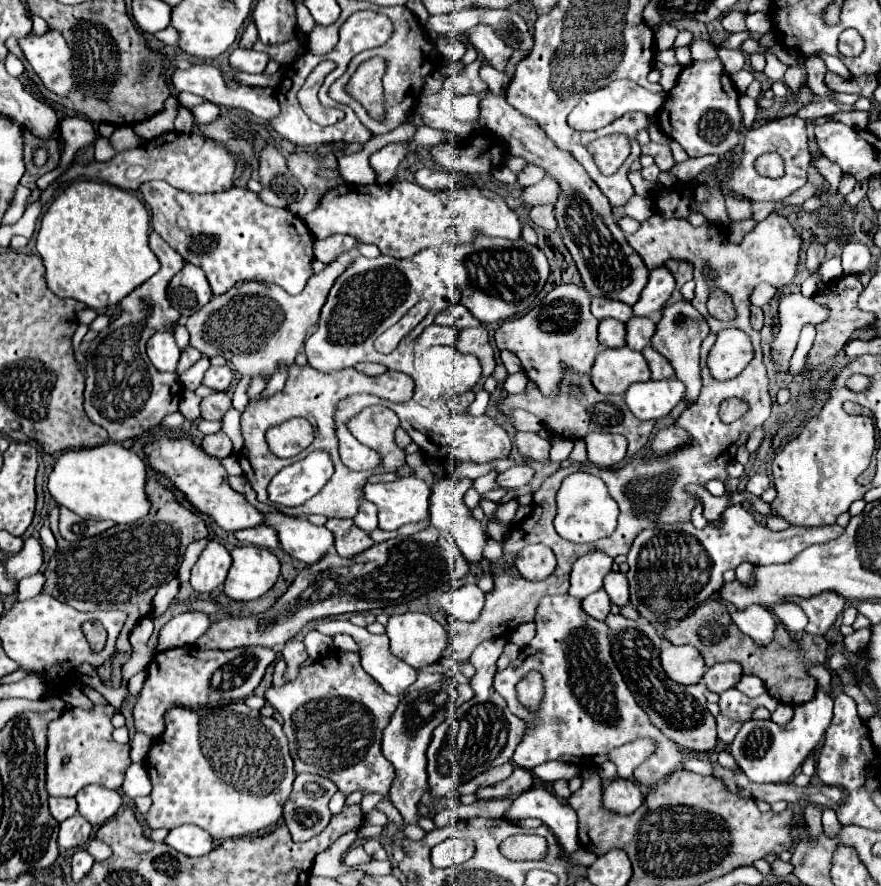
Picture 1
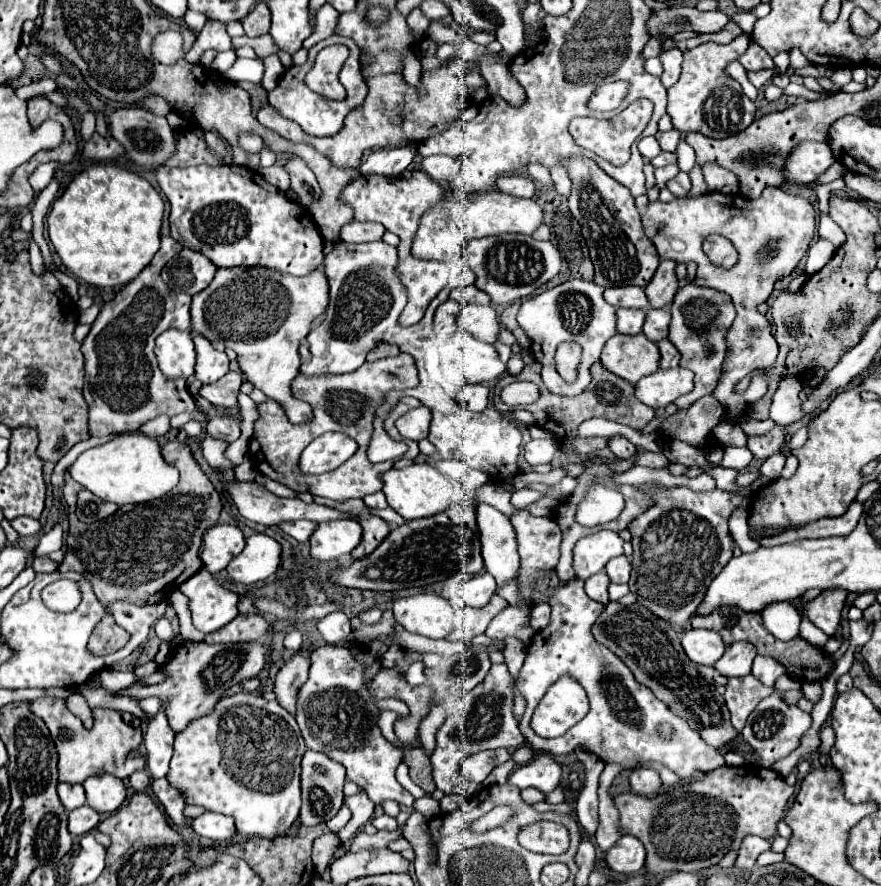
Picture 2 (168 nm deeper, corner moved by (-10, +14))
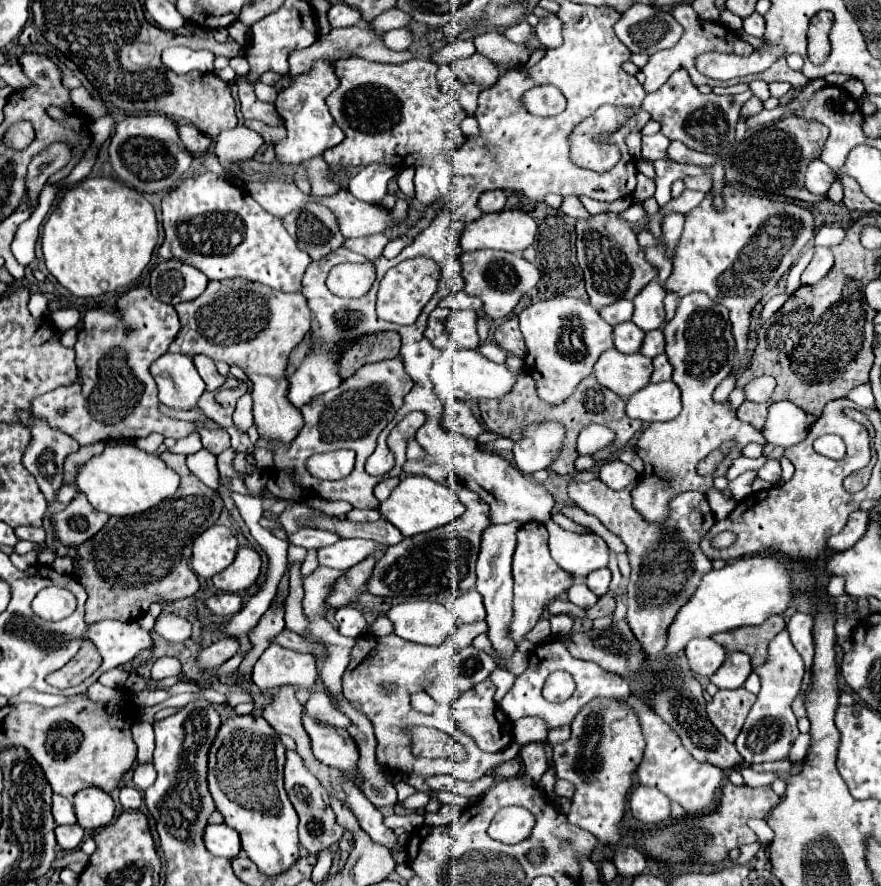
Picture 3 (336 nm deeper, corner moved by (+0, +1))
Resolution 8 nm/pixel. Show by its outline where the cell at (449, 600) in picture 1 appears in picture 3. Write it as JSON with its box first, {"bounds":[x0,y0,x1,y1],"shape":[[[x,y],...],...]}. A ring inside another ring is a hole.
{"bounds":[450,591,486,623],"shape":[[[466,591],[462,595],[458,595],[450,609],[460,617],[460,621],[464,623],[474,623],[474,621],[482,621],[486,617],[486,611],[484,611],[484,603],[480,599],[480,593],[478,591]]]}

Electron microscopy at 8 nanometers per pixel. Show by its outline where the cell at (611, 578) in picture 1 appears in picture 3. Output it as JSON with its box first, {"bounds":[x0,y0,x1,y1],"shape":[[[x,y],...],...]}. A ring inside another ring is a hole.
{"bounds":[586,567,612,597],"shape":[[[604,567],[604,569],[596,569],[596,571],[592,571],[592,575],[586,577],[586,585],[590,587],[592,593],[596,593],[598,597],[602,597],[602,595],[608,591],[610,579],[612,579],[610,569]]]}

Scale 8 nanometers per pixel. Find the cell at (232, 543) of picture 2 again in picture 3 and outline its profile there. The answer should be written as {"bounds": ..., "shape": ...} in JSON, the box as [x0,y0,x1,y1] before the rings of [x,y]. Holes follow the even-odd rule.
{"bounds":[192,525,238,577],"shape":[[[212,525],[192,547],[192,571],[200,577],[214,577],[222,569],[226,569],[236,557],[238,541],[224,525]]]}

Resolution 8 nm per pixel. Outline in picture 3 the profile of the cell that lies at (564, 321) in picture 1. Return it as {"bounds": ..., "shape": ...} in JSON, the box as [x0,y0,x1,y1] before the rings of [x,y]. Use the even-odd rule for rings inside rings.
{"bounds":[520,295,614,403],"shape":[[[564,295],[526,307],[520,313],[520,331],[526,339],[528,357],[534,359],[528,373],[538,383],[540,399],[548,403],[562,403],[572,395],[576,385],[592,373],[598,357],[614,347],[612,327],[598,315],[598,311],[582,299]]]}

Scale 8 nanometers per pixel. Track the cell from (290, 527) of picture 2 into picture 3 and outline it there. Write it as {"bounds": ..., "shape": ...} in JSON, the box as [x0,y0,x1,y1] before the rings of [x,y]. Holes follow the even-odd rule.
{"bounds":[290,529,342,549],"shape":[[[300,529],[298,533],[290,535],[290,545],[302,545],[306,549],[320,549],[326,545],[336,543],[342,537],[336,537],[332,531],[324,529]]]}

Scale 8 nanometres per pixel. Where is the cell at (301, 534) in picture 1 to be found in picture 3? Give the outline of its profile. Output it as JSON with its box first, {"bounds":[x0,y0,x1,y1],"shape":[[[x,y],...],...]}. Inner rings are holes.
{"bounds":[318,539,382,571],"shape":[[[340,539],[334,545],[318,549],[318,559],[320,559],[320,565],[348,571],[350,567],[358,565],[370,555],[380,555],[380,551],[382,551],[382,545],[368,539]]]}

